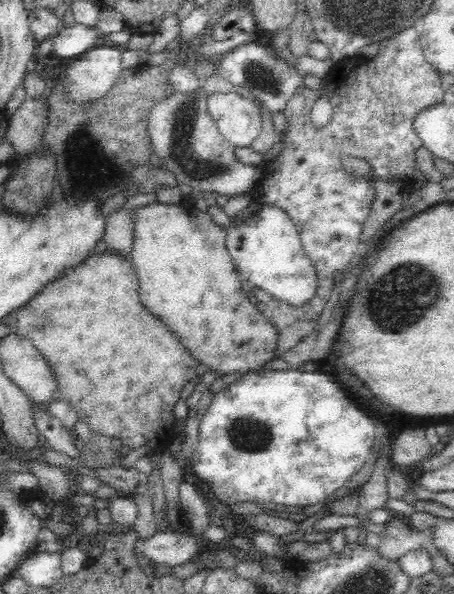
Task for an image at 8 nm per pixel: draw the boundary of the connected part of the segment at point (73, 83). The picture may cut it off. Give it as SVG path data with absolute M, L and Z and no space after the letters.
M100 46L82 53L65 74L67 97L80 101L98 101L113 87L122 68L122 53L114 47Z

